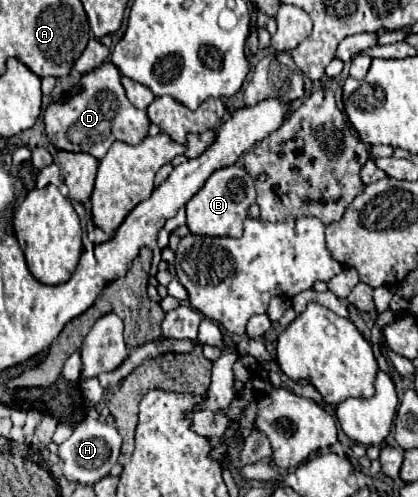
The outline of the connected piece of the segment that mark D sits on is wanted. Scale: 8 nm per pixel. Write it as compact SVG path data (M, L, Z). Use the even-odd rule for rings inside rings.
M105 62L89 74L83 74L81 86L85 88L83 94L63 96L57 102L53 102L43 114L49 142L57 150L87 152L101 160L113 142L121 140L127 144L139 144L147 136L151 124L147 112L137 110L127 100L125 90L121 86L121 74L111 62Z

